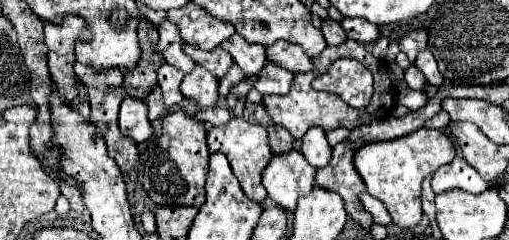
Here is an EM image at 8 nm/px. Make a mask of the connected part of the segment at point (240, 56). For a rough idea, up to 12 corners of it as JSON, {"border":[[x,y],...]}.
{"border":[[241,35],[221,43],[247,77],[267,65],[261,45],[249,45]]}

